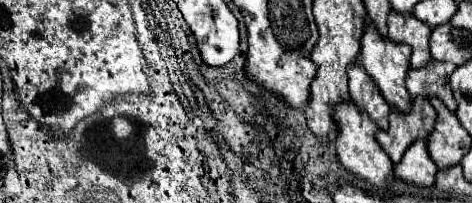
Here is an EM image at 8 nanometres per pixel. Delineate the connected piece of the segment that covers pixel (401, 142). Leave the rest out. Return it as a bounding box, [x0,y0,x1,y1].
[376,98,436,164]

